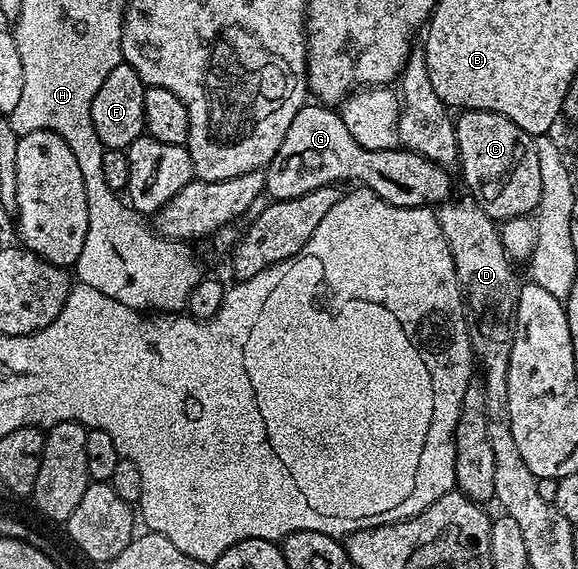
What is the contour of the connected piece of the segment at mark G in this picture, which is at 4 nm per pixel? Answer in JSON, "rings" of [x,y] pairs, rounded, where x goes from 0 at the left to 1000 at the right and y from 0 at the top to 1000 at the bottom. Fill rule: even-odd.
{"rings":[[[526,183],[507,204],[507,218],[500,218],[500,232],[493,232],[493,246],[486,246],[486,260],[458,304],[460,339],[476,351],[528,344],[548,330],[587,327],[593,320],[619,323],[694,366],[753,366],[782,346],[780,313],[773,308],[779,304],[768,293],[713,264],[640,264],[618,253],[604,225],[597,225],[592,199],[557,183]]]}

